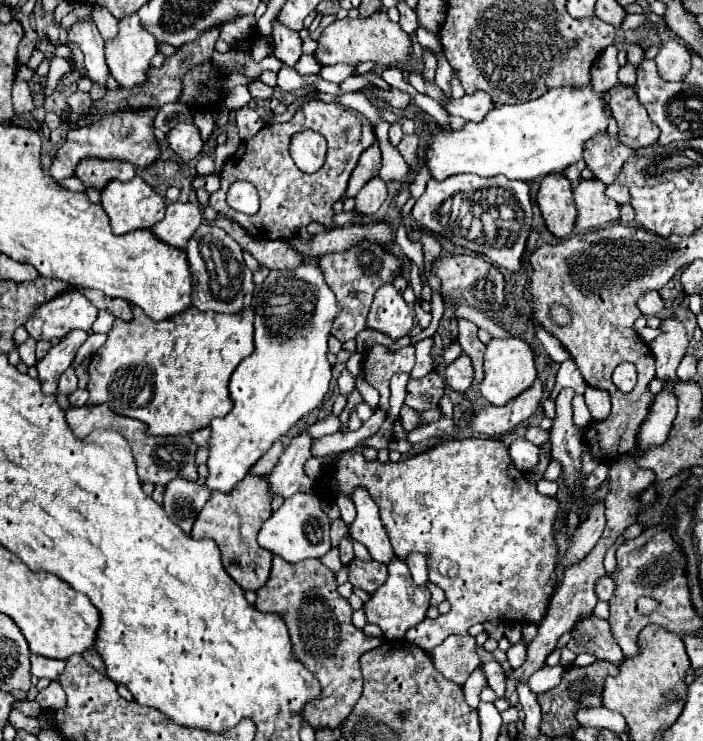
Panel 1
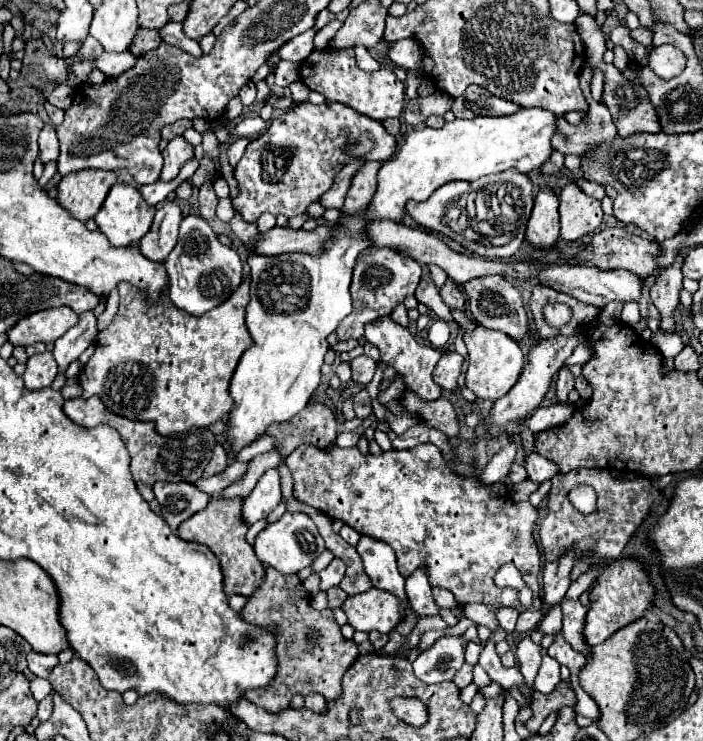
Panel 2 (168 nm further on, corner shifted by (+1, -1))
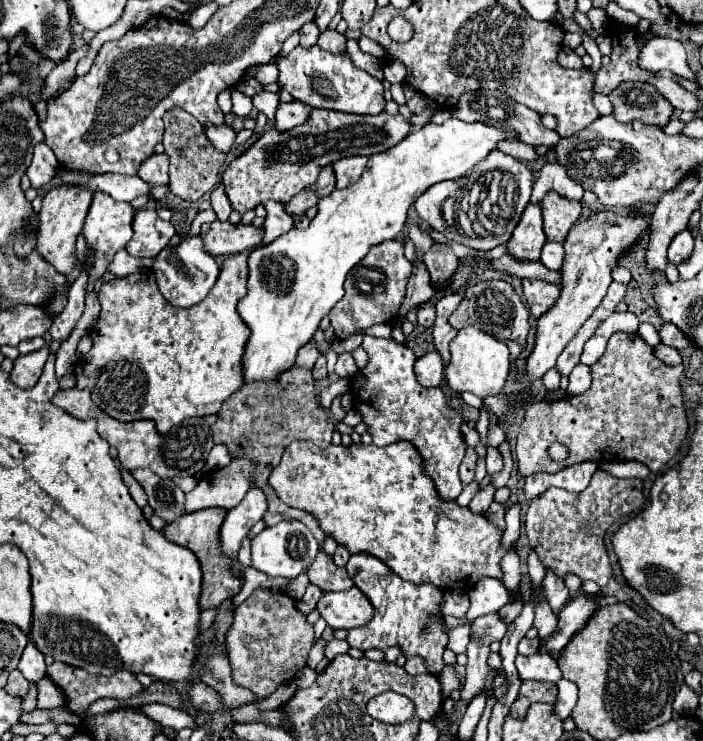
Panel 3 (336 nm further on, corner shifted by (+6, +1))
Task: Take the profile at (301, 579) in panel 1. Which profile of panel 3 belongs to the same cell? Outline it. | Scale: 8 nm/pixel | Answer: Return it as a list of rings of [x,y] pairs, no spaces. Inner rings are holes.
[[[256,590],[250,598],[246,598],[234,610],[234,624],[232,624],[230,632],[226,634],[226,650],[228,650],[234,682],[254,690],[254,694],[258,698],[268,698],[280,684],[294,678],[296,672],[306,668],[308,650],[312,648],[312,640],[314,640],[312,626],[306,622],[304,616],[298,616],[296,602],[290,596],[286,596],[284,592]]]

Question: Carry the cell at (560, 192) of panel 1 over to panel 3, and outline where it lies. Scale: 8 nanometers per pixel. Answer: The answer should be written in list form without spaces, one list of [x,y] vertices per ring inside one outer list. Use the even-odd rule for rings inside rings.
[[[528,204],[518,226],[512,232],[512,238],[508,240],[508,254],[518,260],[538,260],[540,250],[546,242],[546,236],[542,232],[542,216],[538,204]]]

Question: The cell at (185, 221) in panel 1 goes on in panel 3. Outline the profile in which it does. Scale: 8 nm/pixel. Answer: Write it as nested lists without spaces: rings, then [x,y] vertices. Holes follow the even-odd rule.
[[[142,208],[134,214],[134,236],[126,244],[126,252],[134,258],[156,258],[158,252],[174,236],[174,226],[158,218],[154,208]]]

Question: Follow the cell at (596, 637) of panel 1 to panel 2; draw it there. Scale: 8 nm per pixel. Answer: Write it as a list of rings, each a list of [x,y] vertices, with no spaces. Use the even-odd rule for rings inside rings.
[[[561,600],[563,608],[563,628],[561,634],[563,638],[571,644],[571,648],[585,658],[591,658],[591,646],[585,642],[585,618],[587,618],[587,608],[577,602],[577,600]]]

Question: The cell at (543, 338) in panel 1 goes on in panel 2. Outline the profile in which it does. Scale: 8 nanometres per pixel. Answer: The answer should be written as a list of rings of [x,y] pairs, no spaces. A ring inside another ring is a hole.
[[[585,340],[574,349],[572,355],[565,361],[564,365],[585,364],[591,358],[592,354],[593,349],[591,348],[591,344]]]

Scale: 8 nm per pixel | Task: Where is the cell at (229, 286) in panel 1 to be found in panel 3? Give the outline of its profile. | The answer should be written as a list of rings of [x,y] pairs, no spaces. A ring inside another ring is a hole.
[[[194,236],[194,238],[184,240],[176,248],[164,248],[154,258],[152,270],[154,270],[156,284],[158,284],[158,290],[162,292],[162,296],[174,306],[190,308],[190,306],[194,306],[206,298],[206,294],[214,286],[214,280],[220,272],[220,266],[216,264],[216,260],[208,252],[204,252],[200,236]]]

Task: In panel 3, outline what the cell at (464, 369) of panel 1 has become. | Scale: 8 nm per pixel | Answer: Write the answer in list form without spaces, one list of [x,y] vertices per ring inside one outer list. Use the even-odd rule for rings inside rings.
[[[432,350],[432,352],[424,354],[422,358],[418,358],[414,364],[414,374],[416,374],[416,380],[424,388],[440,386],[442,376],[444,376],[444,364],[442,364],[442,358],[438,356],[438,352]]]

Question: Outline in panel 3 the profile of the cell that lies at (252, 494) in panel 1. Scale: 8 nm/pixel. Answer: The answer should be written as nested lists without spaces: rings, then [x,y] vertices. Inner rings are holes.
[[[210,508],[210,510],[202,510],[202,512],[192,512],[192,514],[182,514],[178,520],[170,522],[162,534],[166,540],[190,548],[200,562],[200,570],[202,570],[202,592],[200,592],[200,600],[198,606],[202,606],[200,610],[208,610],[208,608],[216,608],[222,600],[234,598],[240,590],[242,590],[242,580],[236,578],[228,564],[226,564],[226,556],[222,556],[222,552],[218,552],[218,528],[222,524],[226,516],[226,510],[222,508]]]

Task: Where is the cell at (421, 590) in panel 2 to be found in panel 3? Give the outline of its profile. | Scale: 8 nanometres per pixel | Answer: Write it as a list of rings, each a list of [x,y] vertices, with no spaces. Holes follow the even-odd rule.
[[[472,622],[462,624],[462,626],[446,632],[446,634],[448,634],[448,648],[450,648],[452,652],[456,652],[456,654],[466,652],[466,644],[468,644],[468,640],[470,640],[470,624],[472,624]]]

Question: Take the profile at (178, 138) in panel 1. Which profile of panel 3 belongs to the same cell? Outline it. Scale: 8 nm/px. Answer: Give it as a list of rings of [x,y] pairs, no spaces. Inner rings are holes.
[[[152,154],[138,168],[138,178],[142,178],[148,186],[168,184],[168,160],[166,154]]]

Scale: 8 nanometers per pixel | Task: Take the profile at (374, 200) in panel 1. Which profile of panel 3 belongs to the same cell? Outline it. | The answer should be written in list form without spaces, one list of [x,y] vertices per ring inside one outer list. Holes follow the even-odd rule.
[[[348,156],[334,162],[334,174],[336,174],[336,188],[346,188],[358,180],[366,168],[366,156]]]

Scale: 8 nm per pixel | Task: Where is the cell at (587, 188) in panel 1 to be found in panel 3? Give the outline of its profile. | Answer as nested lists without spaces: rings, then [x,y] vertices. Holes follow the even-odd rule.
[[[550,190],[542,200],[542,220],[544,220],[544,234],[548,242],[562,242],[566,232],[578,222],[582,214],[582,206],[578,200],[566,200]]]

